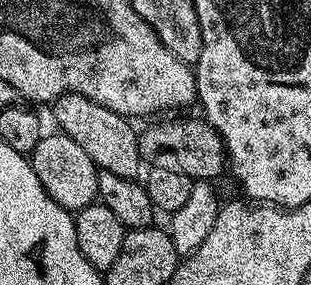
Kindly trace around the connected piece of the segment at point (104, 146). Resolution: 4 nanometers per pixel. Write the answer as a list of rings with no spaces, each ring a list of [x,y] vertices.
[[[66,92],[53,101],[54,116],[58,119],[57,127],[73,139],[92,158],[95,166],[104,172],[111,172],[125,180],[133,180],[143,171],[144,161],[138,149],[139,133],[129,119],[96,102],[79,92]]]

